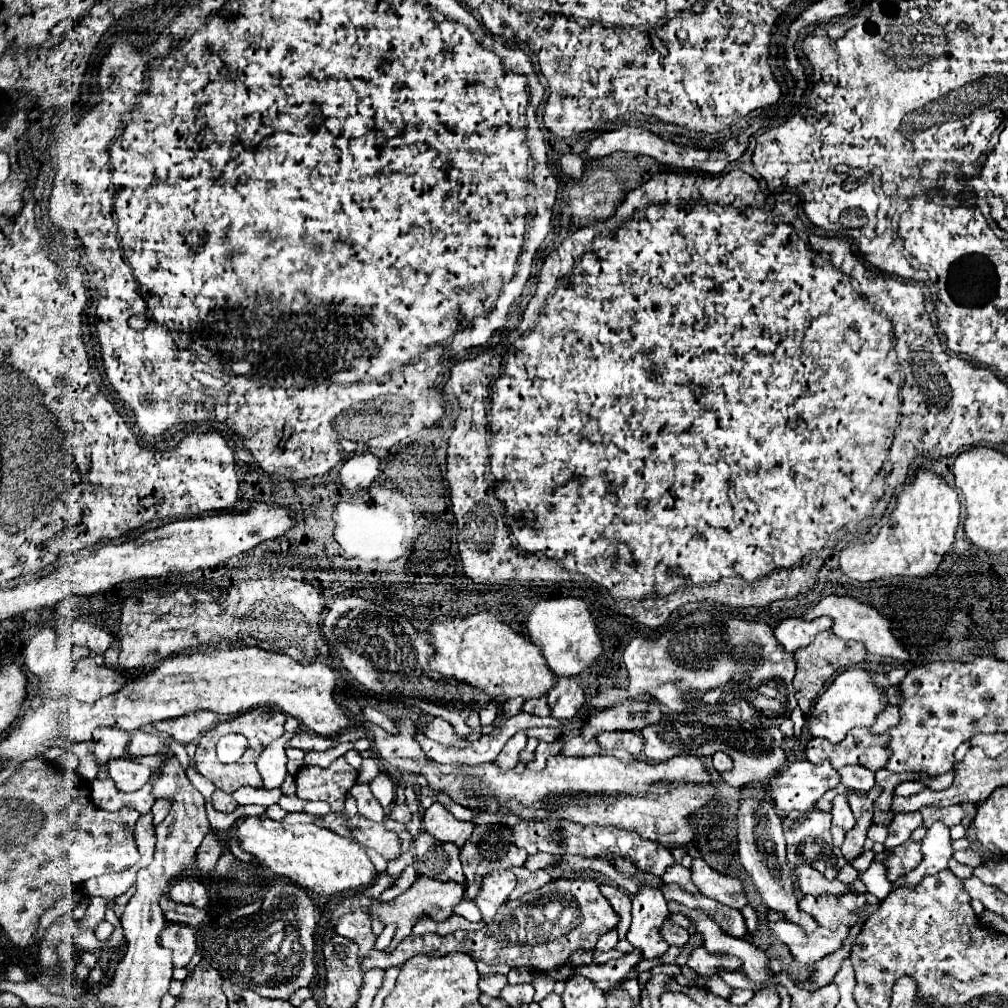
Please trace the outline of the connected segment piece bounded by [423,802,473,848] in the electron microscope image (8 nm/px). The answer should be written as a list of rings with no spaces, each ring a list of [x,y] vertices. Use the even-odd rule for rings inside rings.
[[[435,802],[431,808],[425,810],[423,816],[425,832],[433,838],[439,838],[439,842],[455,842],[455,846],[463,848],[463,844],[473,834],[473,824],[457,820],[445,806]]]

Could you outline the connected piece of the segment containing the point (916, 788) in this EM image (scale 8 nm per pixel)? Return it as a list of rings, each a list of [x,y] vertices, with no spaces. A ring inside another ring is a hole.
[[[905,781],[896,786],[894,796],[909,797],[920,792],[923,788],[927,787],[919,781]]]

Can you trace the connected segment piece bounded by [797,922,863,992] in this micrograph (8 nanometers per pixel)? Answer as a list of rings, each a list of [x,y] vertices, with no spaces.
[[[859,922],[857,926],[853,926],[853,928],[851,928],[851,938],[847,938],[847,942],[843,942],[843,946],[841,946],[839,950],[835,950],[833,954],[821,958],[819,962],[815,962],[815,964],[813,964],[815,976],[809,976],[805,982],[799,982],[797,986],[799,986],[799,988],[805,988],[805,990],[809,990],[809,992],[815,992],[815,990],[827,986],[827,984],[835,978],[835,974],[839,972],[843,960],[849,958],[851,946],[855,944],[855,938],[857,938],[857,934],[861,932],[861,928],[863,928],[863,922]]]

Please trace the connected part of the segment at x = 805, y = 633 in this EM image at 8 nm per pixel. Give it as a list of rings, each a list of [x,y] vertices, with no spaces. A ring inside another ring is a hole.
[[[821,616],[811,622],[801,618],[789,618],[775,628],[775,638],[787,652],[797,652],[799,648],[809,646],[821,630],[829,630],[831,626],[833,622],[827,616]]]

